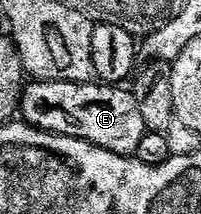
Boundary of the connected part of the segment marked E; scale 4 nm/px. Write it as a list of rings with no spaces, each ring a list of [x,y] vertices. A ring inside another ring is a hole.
[[[31,81],[22,91],[21,121],[27,122],[30,126],[37,128],[37,130],[43,130],[49,134],[79,138],[85,142],[96,144],[105,150],[110,150],[114,154],[133,156],[136,148],[140,148],[140,140],[148,132],[144,124],[144,116],[140,116],[137,98],[134,97],[129,89],[119,88],[114,84],[94,85],[90,82]]]

